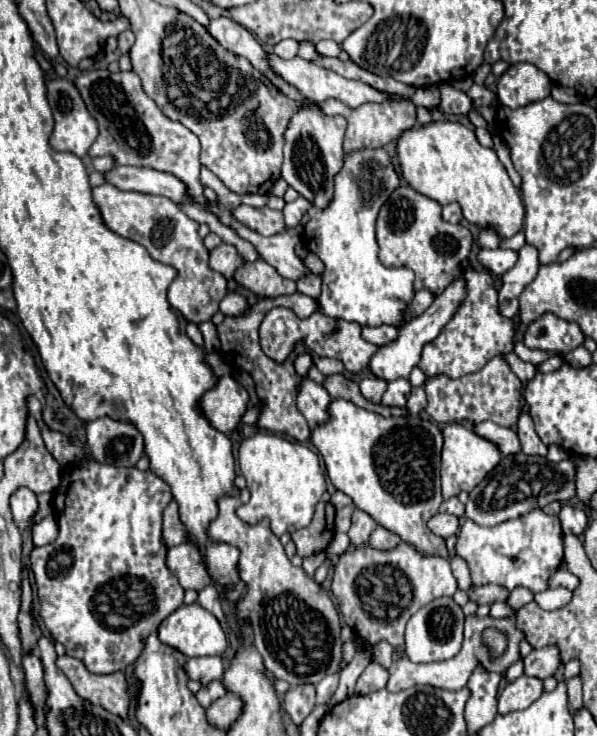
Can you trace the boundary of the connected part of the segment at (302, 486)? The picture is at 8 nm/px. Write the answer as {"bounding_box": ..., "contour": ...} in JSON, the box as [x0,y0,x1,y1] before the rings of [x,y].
{"bounding_box":[236,432,326,536],"contour":[[[258,432],[240,444],[238,464],[250,490],[250,500],[236,510],[242,522],[254,526],[266,518],[276,536],[310,524],[314,508],[326,492],[326,478],[318,456],[308,446],[272,432]]]}

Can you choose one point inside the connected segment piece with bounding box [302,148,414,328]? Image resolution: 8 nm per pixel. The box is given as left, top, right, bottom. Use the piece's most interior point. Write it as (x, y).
(356, 286)

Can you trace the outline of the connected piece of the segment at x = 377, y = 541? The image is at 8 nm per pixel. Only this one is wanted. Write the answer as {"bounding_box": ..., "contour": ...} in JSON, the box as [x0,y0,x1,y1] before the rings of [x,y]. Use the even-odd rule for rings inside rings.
{"bounding_box":[368,526,400,550],"contour":[[[378,526],[378,528],[376,528],[374,532],[372,532],[372,536],[370,536],[368,544],[370,544],[372,548],[380,548],[380,550],[388,550],[388,548],[394,548],[396,544],[400,544],[400,538],[398,538],[396,534],[392,534],[390,530],[386,530],[386,528]]]}

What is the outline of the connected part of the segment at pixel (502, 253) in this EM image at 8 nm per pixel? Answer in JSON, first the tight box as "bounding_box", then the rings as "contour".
{"bounding_box":[478,248,518,274],"contour":[[[500,248],[500,250],[482,250],[478,254],[480,266],[484,266],[486,270],[490,270],[494,274],[504,274],[506,270],[510,270],[514,266],[516,258],[518,258],[516,252],[504,250],[504,248]]]}

